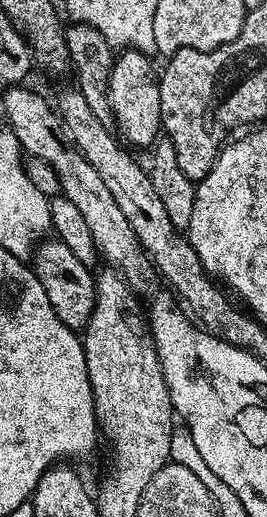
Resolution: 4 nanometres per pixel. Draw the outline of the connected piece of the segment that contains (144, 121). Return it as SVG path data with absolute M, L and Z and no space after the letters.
M136 49L120 52L109 79L109 103L115 116L114 128L128 146L154 146L155 138L161 133L159 78L157 69L151 66L151 60L148 54L139 53Z

